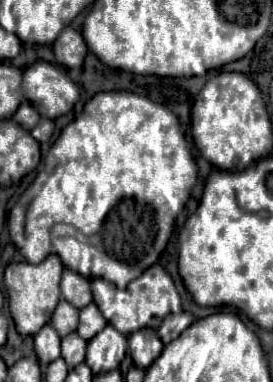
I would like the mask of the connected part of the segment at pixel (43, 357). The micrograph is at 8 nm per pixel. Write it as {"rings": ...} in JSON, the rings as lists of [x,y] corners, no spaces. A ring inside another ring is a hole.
{"rings":[[[44,325],[38,331],[38,335],[34,337],[34,349],[42,365],[48,365],[60,357],[60,335],[52,325]]]}

